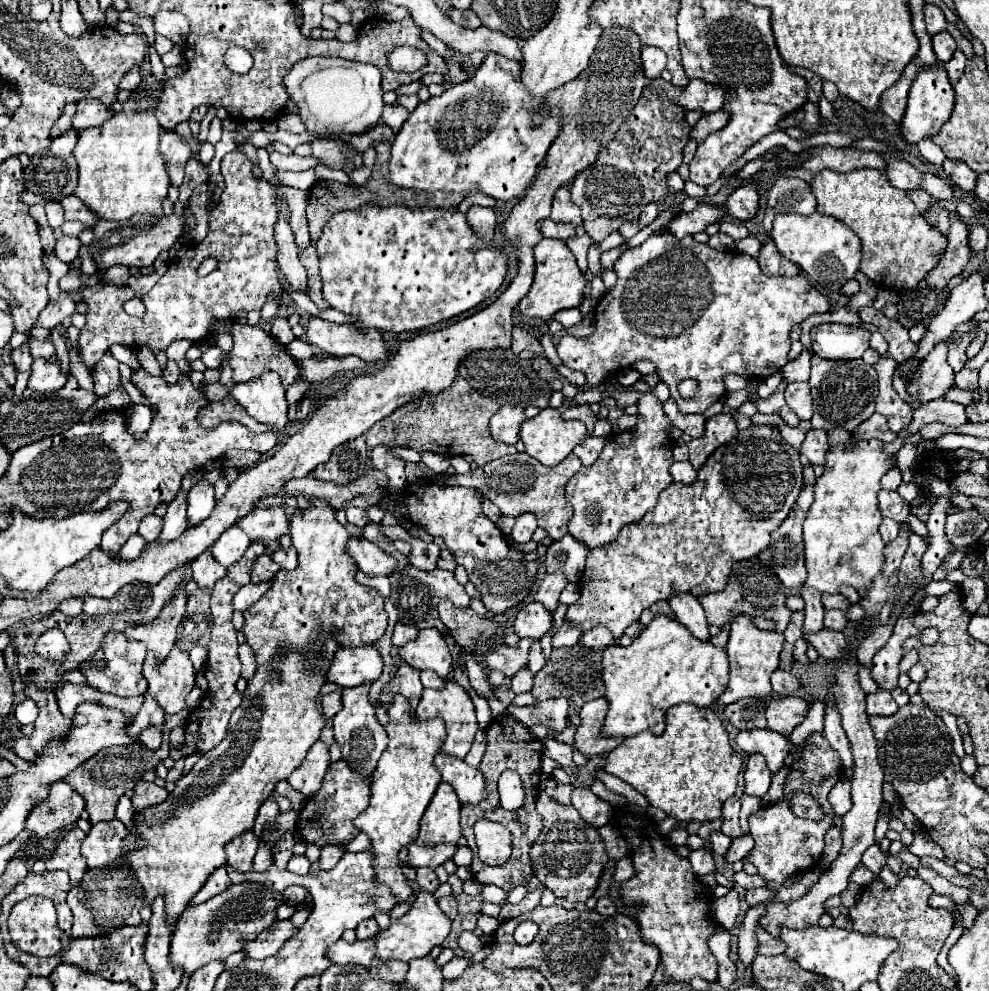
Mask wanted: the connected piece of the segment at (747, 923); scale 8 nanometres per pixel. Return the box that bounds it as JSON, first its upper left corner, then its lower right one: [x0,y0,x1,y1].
[737,903,765,973]

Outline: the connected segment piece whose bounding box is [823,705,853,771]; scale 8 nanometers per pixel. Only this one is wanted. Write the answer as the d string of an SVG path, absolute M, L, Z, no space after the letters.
M825 705L825 739L831 743L831 747L839 753L841 757L841 765L843 769L851 769L853 759L851 759L851 749L847 747L847 735L841 727L841 719L839 719L839 711L835 711L835 705Z

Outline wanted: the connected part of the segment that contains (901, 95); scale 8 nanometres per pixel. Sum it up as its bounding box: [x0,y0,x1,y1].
[879,61,921,123]

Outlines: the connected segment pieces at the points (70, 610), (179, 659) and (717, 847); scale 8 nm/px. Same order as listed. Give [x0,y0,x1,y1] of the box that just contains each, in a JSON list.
[[59,597,83,615],[143,645,197,713],[709,831,731,855]]

